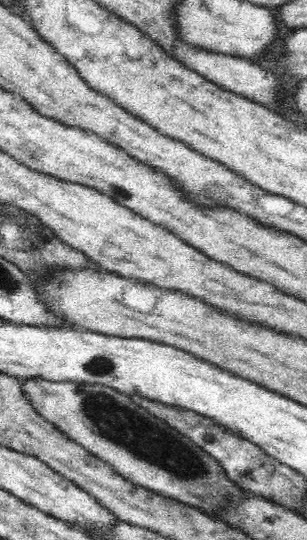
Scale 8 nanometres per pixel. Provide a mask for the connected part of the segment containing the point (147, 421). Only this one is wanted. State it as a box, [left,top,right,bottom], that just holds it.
[22,379,242,516]

